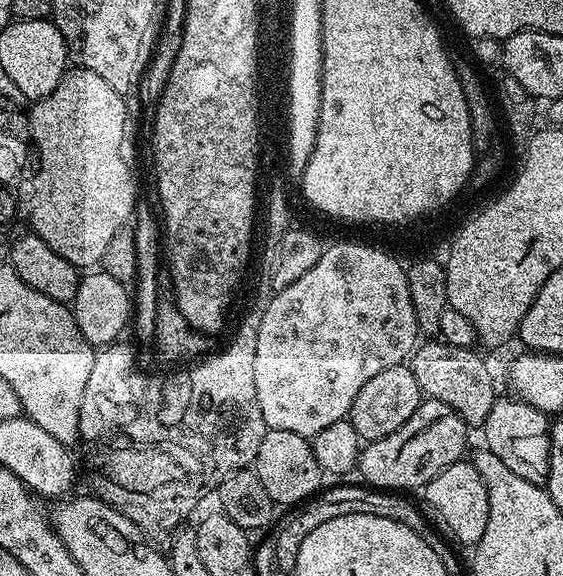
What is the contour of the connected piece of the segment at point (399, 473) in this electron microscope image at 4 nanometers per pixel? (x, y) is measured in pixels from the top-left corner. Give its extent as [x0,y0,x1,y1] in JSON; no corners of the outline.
[357,400,469,490]

